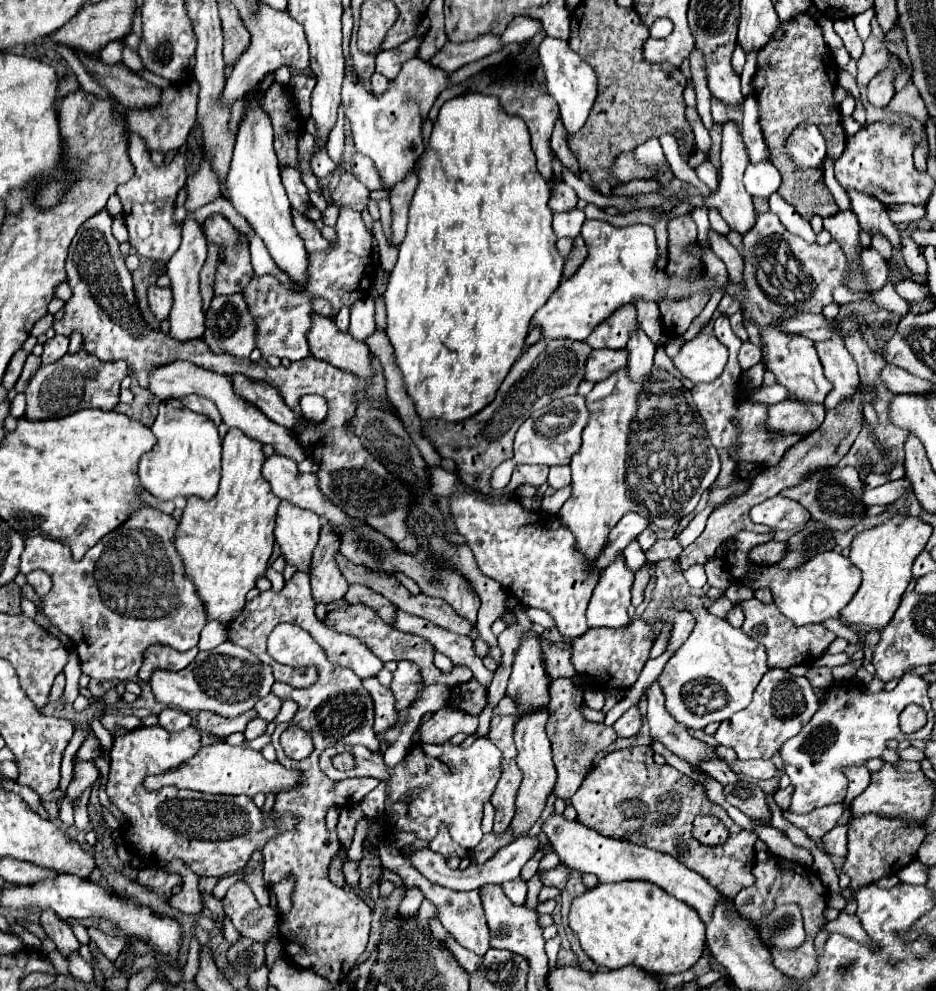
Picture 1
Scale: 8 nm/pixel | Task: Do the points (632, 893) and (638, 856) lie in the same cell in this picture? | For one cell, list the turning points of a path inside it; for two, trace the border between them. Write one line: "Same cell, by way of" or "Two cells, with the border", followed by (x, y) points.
Two cells, with the border (600, 883), (614, 883), (626, 880), (641, 880), (645, 883), (654, 883), (662, 888), (663, 891), (668, 892), (670, 896), (686, 904)

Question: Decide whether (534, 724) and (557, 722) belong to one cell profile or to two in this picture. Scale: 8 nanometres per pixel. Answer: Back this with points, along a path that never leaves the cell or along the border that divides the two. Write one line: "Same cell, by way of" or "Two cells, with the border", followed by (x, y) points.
Two cells, with the border (546, 708), (548, 711), (546, 734), (551, 742), (553, 761), (557, 772), (556, 785), (552, 793)

